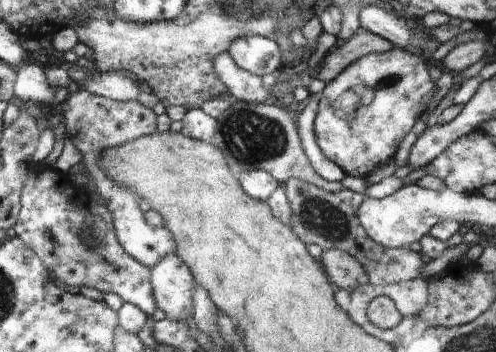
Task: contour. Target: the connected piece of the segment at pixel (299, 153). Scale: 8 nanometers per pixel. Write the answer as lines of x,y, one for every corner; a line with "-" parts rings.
231,100
231,105
215,119
215,135
210,143
222,153
235,178
241,172
262,169
270,173
281,186
289,178
299,178
328,192
343,188
341,182
333,183
316,174
303,151
295,114
287,108
264,105
263,102
257,104

